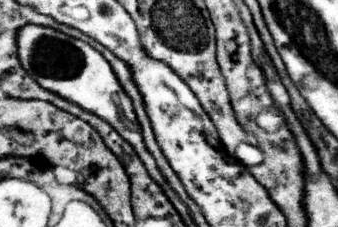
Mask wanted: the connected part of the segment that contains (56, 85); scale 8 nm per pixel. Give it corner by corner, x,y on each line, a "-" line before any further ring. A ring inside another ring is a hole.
32,25
32,27
22,27
20,35
18,35
18,57
26,69
26,73
36,79
44,89
80,105
82,109
102,117
104,121
108,121
138,153
138,157
142,159
142,163
146,165
150,177
162,187
162,191
174,191
170,187
170,183
164,179
164,175
160,173
160,169
156,167
154,157
150,155
150,151
144,145
142,133
138,121
136,121
136,113
132,107
130,97
126,95
124,87
120,85
118,77
114,75
110,63
104,59
102,53
98,53
94,47
90,47
88,43
68,37
56,29
50,27
40,27
40,25

